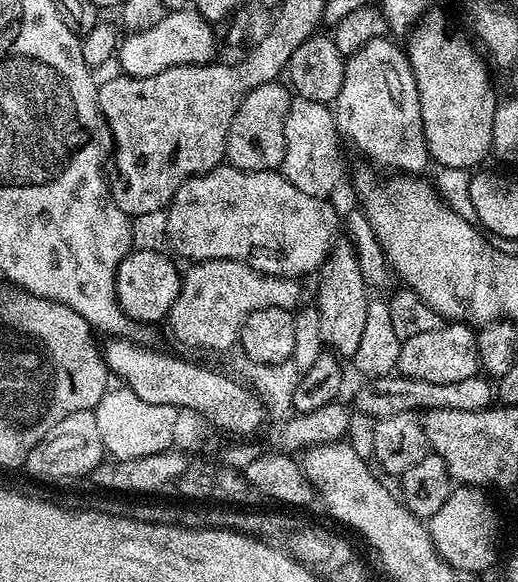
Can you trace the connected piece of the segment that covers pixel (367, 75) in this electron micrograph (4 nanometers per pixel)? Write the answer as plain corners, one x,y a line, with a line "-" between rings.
388,36
375,38
374,40
367,42
362,48
358,48
358,52
347,55
345,79
342,81
341,91
338,92
338,96
334,101
336,130
347,145
349,142
358,153
365,154
370,161
377,162
378,165
385,166
386,169
392,170
388,172
399,172
404,176
420,176
425,173
423,170
426,169
427,166
430,166
430,159
428,157
428,149
426,148
426,136
424,135
424,129
422,128
422,108
420,107
420,101
418,100
418,84
414,80
414,72
408,63
407,53
405,53
401,47
399,50
391,40
393,41
393,39

